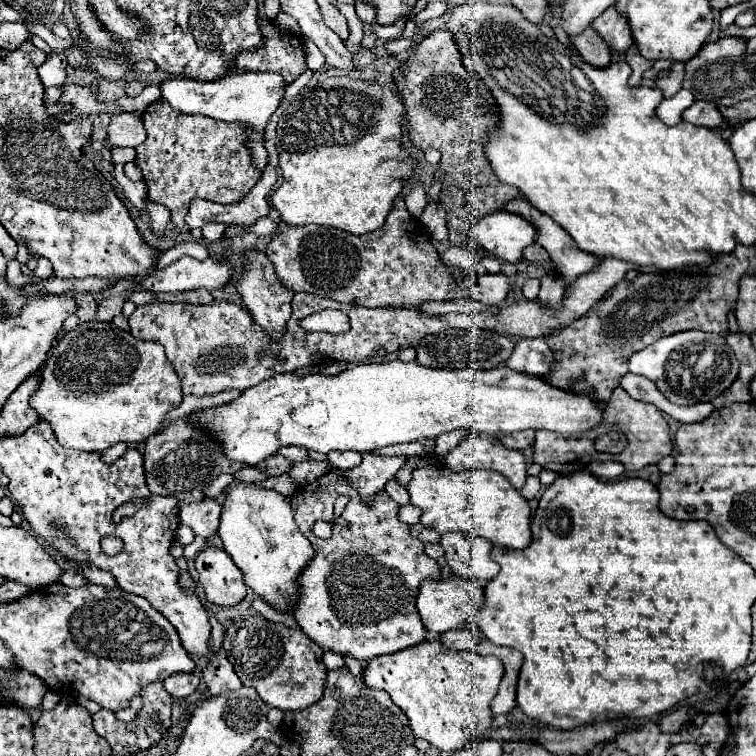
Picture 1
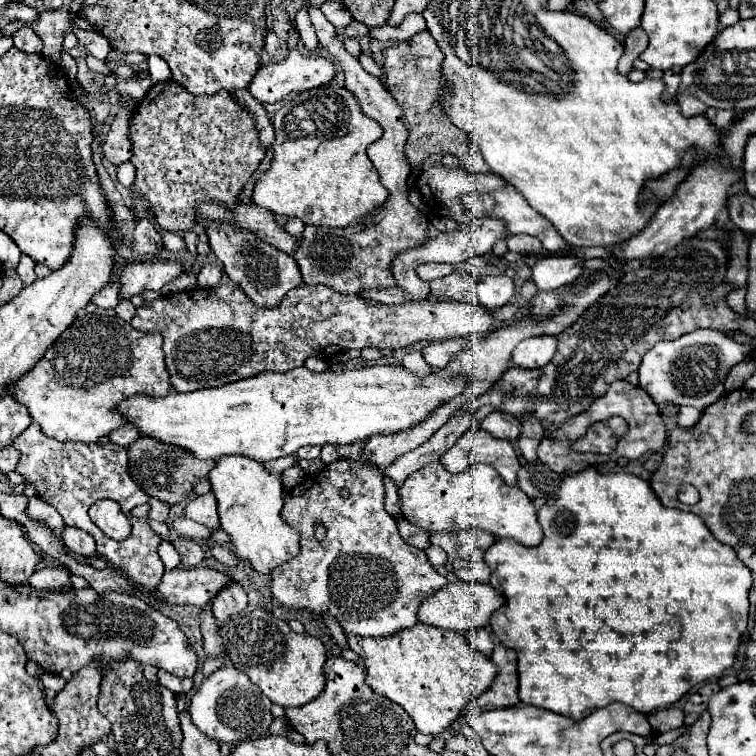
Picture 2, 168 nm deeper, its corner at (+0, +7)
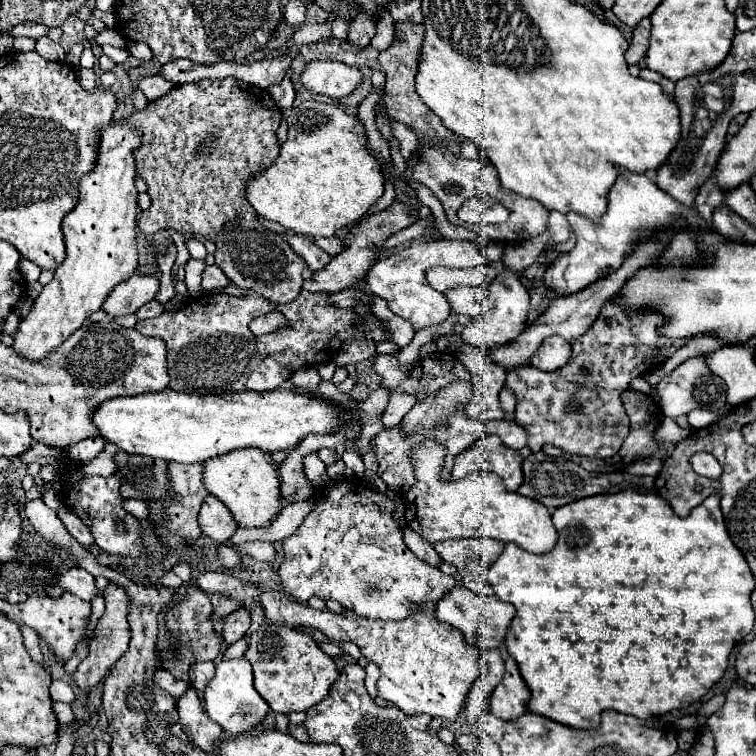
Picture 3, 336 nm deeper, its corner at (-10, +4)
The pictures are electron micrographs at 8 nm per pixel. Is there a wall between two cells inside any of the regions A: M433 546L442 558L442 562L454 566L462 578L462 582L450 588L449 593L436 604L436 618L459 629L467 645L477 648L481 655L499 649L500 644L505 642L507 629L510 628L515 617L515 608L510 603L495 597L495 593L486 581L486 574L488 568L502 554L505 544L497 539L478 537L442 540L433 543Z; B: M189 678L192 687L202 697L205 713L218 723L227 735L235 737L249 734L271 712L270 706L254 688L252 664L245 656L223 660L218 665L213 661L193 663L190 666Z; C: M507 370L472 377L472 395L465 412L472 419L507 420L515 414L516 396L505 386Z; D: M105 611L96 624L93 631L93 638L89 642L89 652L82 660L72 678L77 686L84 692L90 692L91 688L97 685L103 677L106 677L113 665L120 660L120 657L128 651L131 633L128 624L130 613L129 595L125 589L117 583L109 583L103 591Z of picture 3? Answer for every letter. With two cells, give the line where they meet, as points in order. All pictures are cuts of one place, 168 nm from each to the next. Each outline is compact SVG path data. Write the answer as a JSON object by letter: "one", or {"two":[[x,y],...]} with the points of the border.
{"A":{"two":[[460,583],[476,594],[494,596]]},"B":{"two":[[215,665],[214,676],[205,685],[201,695]]},"C":{"two":[[504,385],[499,390],[498,399],[501,409],[508,418]]},"D":"one"}

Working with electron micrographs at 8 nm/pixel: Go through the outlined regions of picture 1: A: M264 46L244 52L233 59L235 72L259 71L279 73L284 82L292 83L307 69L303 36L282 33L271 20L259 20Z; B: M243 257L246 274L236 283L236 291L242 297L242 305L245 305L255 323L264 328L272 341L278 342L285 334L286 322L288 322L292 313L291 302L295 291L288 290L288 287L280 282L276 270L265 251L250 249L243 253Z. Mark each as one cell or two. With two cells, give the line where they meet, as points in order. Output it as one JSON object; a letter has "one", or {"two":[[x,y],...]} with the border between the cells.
{"A":"one","B":"one"}

